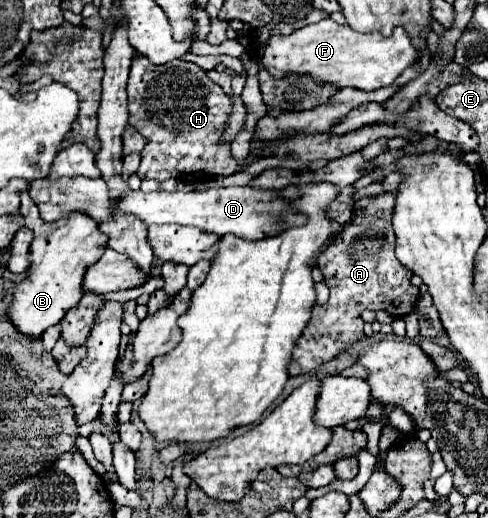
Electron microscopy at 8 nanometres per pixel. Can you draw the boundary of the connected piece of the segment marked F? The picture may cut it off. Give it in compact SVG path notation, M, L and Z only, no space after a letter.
M324 18L316 24L294 30L288 36L270 38L264 48L262 64L266 70L280 78L286 72L312 74L318 82L332 82L340 88L352 86L360 90L376 90L390 86L408 66L418 58L418 48L412 46L410 34L402 26L396 26L390 38L384 38L378 32L362 34L352 30L346 24L338 24L332 18Z

